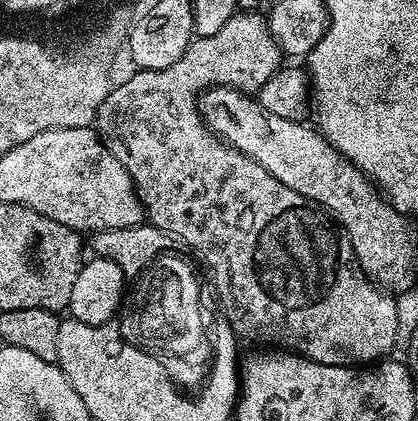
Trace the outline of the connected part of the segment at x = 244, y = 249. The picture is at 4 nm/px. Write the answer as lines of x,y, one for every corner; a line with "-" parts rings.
197,36
187,46
183,58
175,62
175,66
167,66
167,70
143,68
134,71
134,76
127,77
122,84
114,83
97,111
96,132
105,143
107,150
123,164
127,174
133,179
141,202
147,209
148,223
157,232
166,232
167,235
179,240
185,248
189,247
209,267
209,276
217,287
218,298
221,299
221,308
225,311
225,316
229,319
235,335
242,336
245,340
254,340
257,343
254,345
276,346
278,349
295,352
299,356
307,357
308,360
327,366
343,366
348,369
350,366
368,366
380,362
392,353
389,351
397,344
396,299
388,291
378,287
358,266
349,237
338,227
326,209
303,198
303,194
295,194
291,186
283,186
283,182
267,174
267,170
263,170
259,162
247,158
239,149
229,147
224,140
214,136
201,120
201,114
197,110
198,99
206,88
217,87
216,80
225,80
221,86
223,88
234,88
246,94
256,94
261,91
263,82
267,82
267,78
271,78
271,74
277,72
273,66
273,56
269,56
269,72
265,72
265,68
253,68
253,60
257,60
257,56
253,56
253,48
237,48
237,44
241,44
241,36

